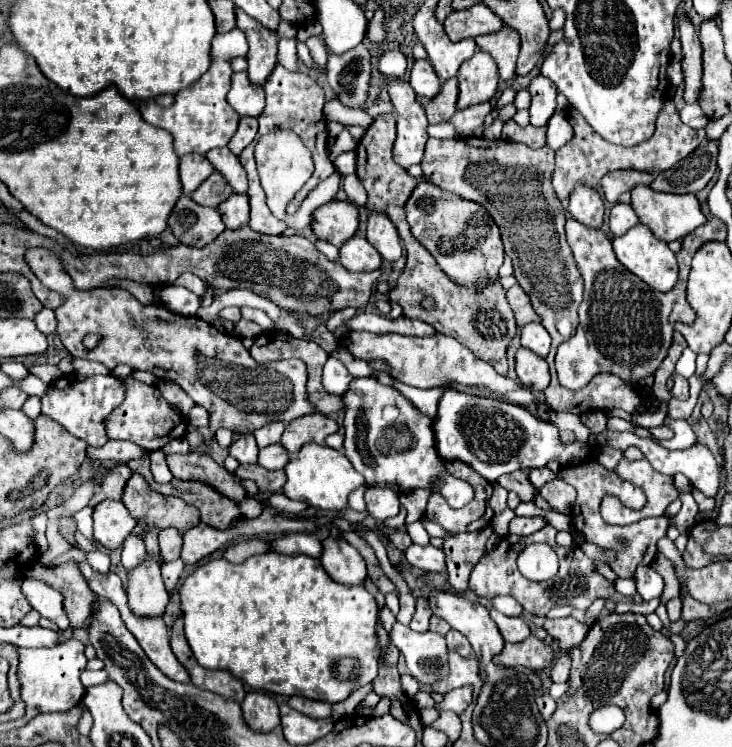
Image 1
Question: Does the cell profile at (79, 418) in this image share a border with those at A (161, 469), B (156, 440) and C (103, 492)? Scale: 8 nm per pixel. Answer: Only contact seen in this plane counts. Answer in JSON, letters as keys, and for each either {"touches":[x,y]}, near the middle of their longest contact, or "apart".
{"A":"apart","B":{"touches":[112,410]},"C":"apart"}

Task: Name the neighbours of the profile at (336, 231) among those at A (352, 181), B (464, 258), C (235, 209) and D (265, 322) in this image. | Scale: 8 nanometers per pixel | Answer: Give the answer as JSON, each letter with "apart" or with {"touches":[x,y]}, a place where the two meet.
{"A":{"touches":[353,202]},"B":"apart","C":"apart","D":"apart"}

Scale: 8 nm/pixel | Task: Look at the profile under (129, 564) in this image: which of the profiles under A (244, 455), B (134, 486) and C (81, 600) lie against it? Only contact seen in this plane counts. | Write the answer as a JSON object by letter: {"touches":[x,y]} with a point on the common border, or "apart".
{"A":"apart","B":{"touches":[142,529]},"C":"apart"}

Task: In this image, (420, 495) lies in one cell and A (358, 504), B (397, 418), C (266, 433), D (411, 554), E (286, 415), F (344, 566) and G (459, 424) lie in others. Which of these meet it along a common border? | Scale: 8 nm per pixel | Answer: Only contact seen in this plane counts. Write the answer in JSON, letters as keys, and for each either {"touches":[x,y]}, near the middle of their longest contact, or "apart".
{"A":"apart","B":{"touches":[417,488]},"C":"apart","D":"apart","E":"apart","F":"apart","G":"apart"}

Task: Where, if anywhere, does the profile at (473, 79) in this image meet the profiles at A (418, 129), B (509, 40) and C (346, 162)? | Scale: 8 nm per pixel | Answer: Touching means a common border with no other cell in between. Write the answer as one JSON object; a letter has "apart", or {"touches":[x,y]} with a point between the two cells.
{"A":"apart","B":{"touches":[493,60]},"C":"apart"}

